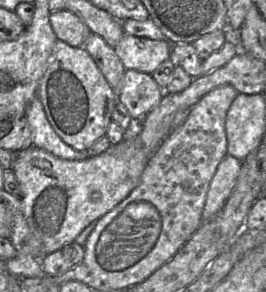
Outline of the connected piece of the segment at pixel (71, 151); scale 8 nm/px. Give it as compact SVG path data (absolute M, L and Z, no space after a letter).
M38 95L27 106L26 117L32 132L33 146L66 160L90 157L88 151L78 151L60 138L51 126Z

